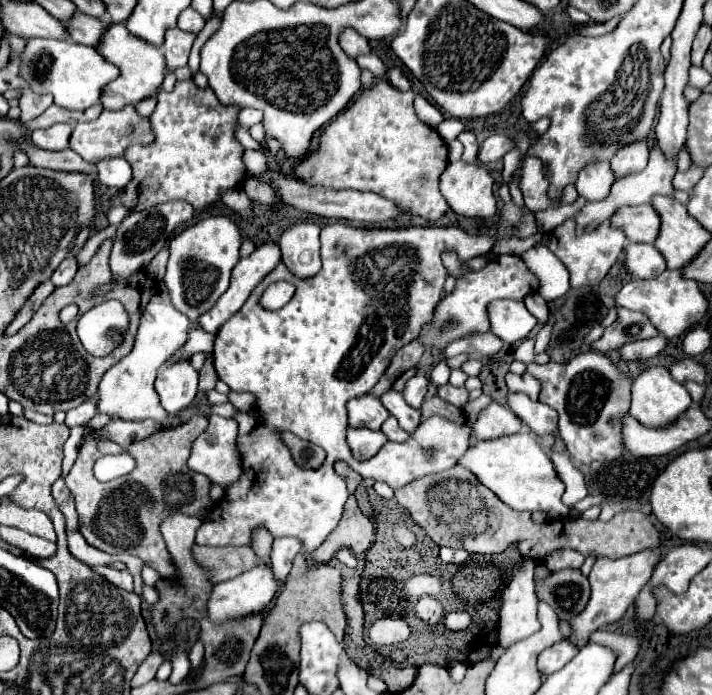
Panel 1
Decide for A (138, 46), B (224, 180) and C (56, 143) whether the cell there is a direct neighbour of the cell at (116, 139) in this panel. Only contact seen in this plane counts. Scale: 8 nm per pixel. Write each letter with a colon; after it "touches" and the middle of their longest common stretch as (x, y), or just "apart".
A: touches (118, 109)
B: touches (142, 144)
C: touches (70, 136)

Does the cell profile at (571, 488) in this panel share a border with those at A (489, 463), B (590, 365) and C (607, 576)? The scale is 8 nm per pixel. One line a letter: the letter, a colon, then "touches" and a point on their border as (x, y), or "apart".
A: touches (559, 480)
B: touches (564, 447)
C: apart

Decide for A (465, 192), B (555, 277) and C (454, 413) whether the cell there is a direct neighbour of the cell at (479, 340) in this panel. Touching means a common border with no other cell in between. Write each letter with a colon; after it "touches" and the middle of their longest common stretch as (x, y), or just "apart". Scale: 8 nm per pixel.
A: apart
B: apart
C: apart

